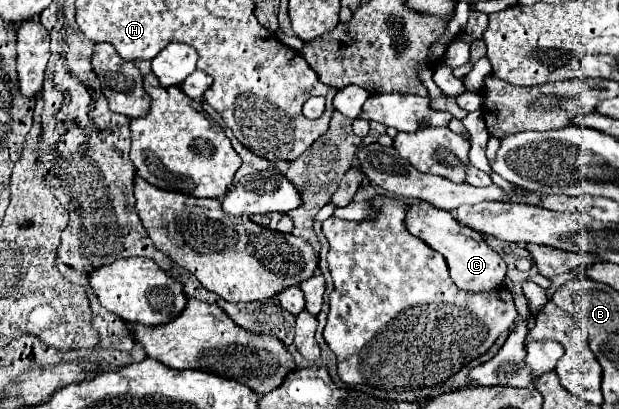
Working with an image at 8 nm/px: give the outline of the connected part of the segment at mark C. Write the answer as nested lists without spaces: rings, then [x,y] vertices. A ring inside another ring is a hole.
[[[418,202],[412,204],[406,216],[406,228],[422,238],[424,242],[428,242],[436,252],[440,252],[450,268],[450,278],[452,282],[466,292],[490,292],[494,288],[498,288],[506,276],[506,262],[486,244],[486,240],[482,240],[484,236],[478,234],[472,228],[460,226],[458,220],[446,212],[440,210],[436,206],[430,206],[426,202]],[[480,238],[480,240],[476,240]]]

